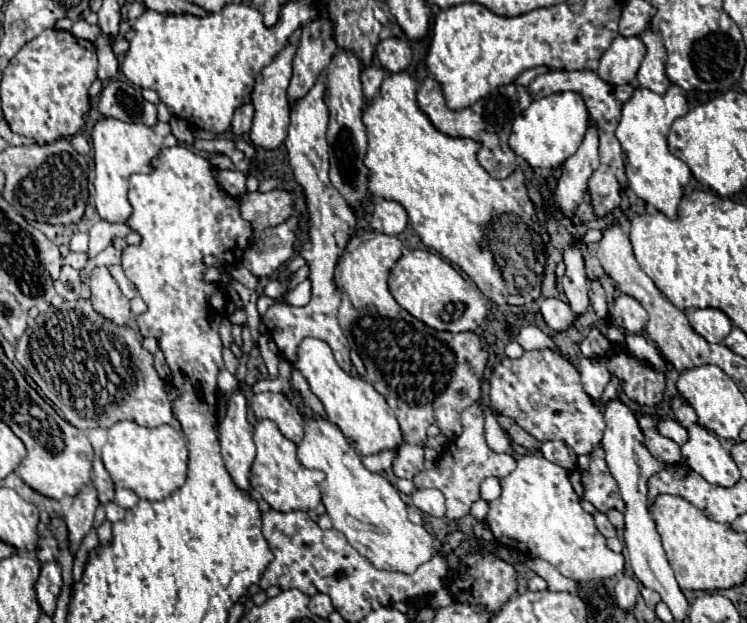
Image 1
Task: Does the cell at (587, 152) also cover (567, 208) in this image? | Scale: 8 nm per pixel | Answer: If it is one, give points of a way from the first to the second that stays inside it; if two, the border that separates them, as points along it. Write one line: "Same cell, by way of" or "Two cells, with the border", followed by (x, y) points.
Same cell, by way of (574, 174)

